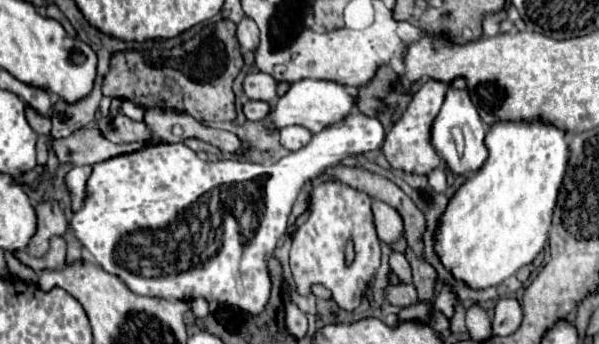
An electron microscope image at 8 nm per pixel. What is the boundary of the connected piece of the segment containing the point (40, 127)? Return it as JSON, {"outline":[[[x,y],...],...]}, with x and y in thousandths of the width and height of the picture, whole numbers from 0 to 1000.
{"outline":[[[45,317],[45,346],[48,346],[48,363],[62,381],[62,387],[68,387],[68,392],[82,392],[82,381],[85,381],[85,346],[78,340],[78,334],[68,334],[68,328],[62,328],[58,317]]]}

